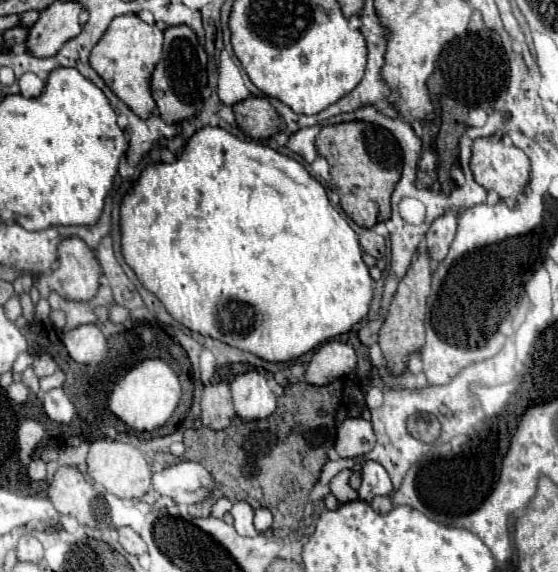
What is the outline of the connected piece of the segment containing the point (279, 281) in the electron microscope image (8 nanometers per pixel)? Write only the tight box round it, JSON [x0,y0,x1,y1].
[120,126,374,362]

